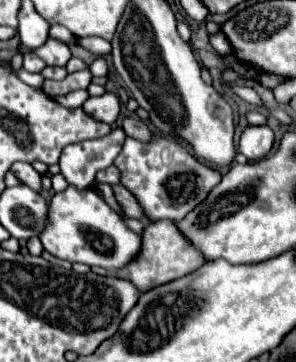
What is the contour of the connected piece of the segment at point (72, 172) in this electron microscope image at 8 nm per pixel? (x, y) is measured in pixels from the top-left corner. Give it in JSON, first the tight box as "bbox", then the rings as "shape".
{"bbox":[59,128,125,188],"shape":[[[123,128],[111,130],[101,140],[85,140],[83,144],[69,144],[59,158],[61,174],[75,188],[89,188],[95,174],[113,164],[125,142]]]}

